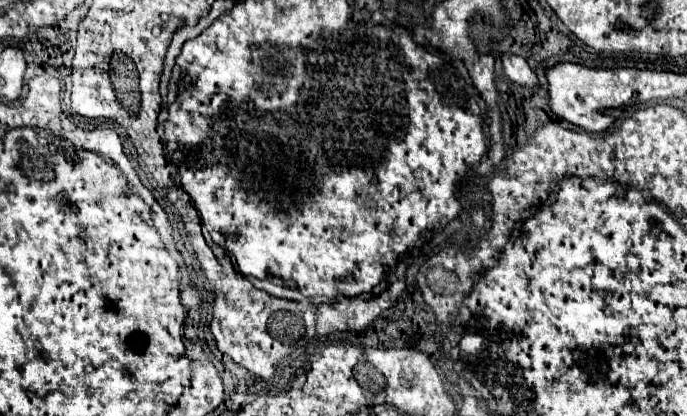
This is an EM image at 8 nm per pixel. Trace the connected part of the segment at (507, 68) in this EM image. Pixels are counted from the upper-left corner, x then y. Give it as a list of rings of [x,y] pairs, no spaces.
[[[504,52],[500,58],[502,58],[504,72],[506,72],[506,76],[508,76],[512,82],[516,82],[516,84],[520,84],[520,86],[530,86],[530,88],[536,88],[536,86],[538,86],[536,74],[532,72],[532,68],[528,66],[528,62],[526,62],[522,56]]]

